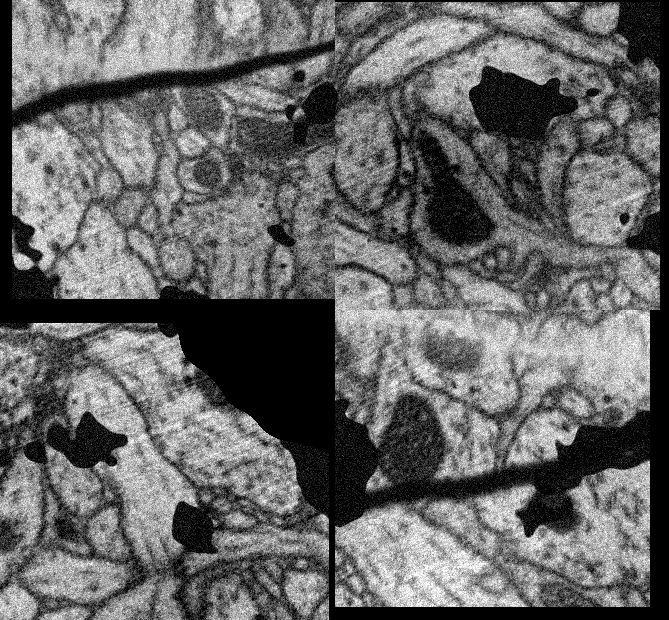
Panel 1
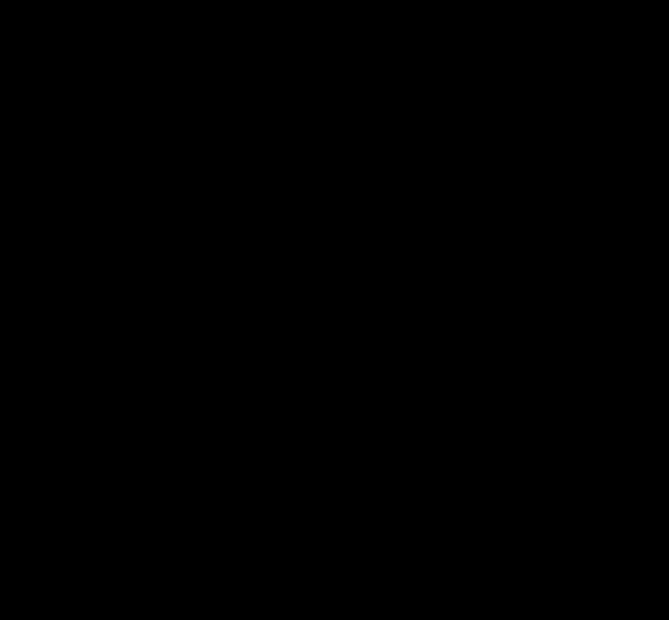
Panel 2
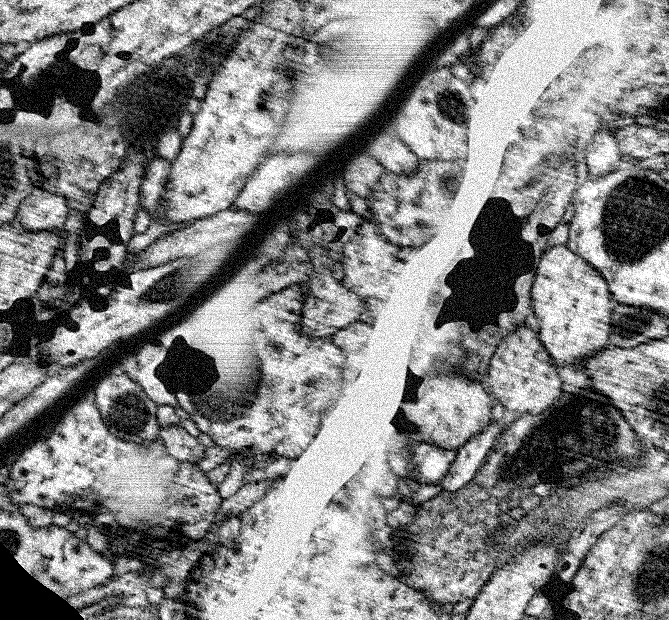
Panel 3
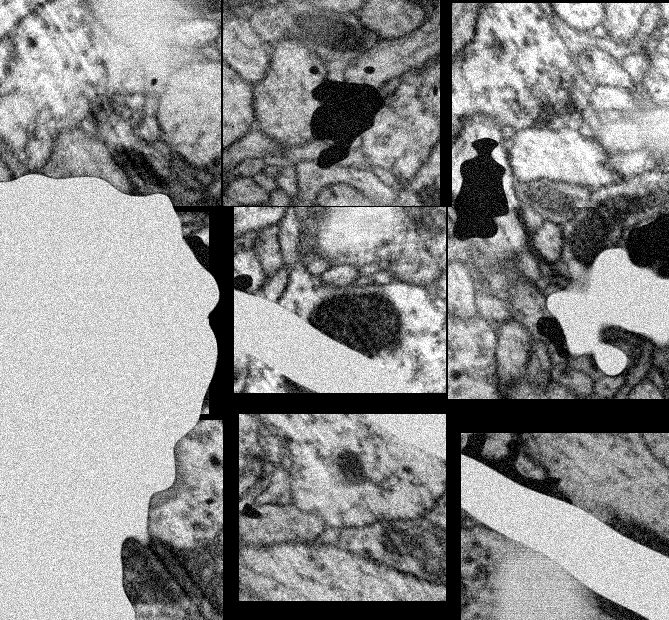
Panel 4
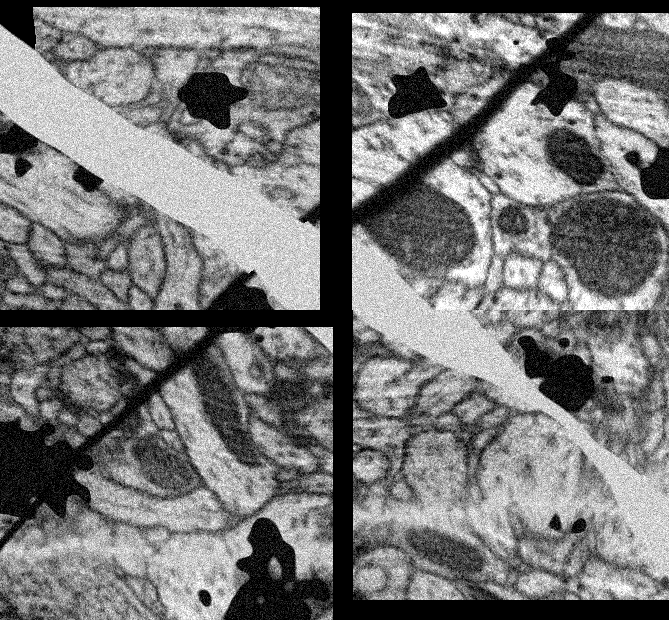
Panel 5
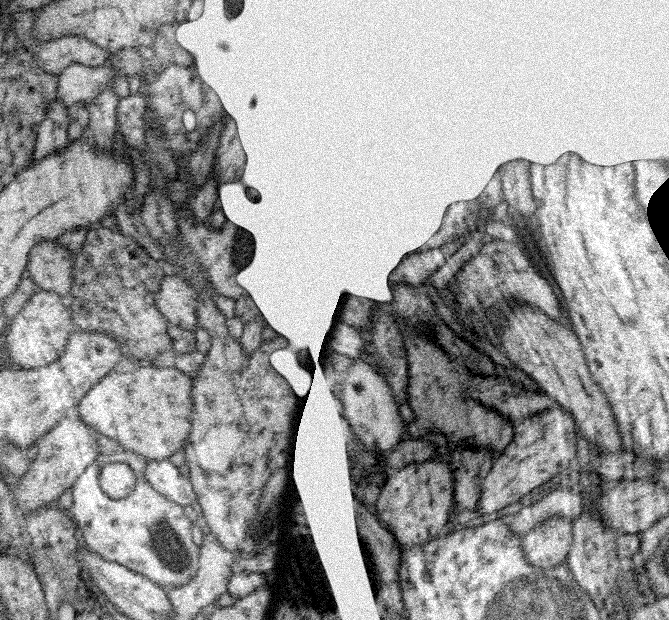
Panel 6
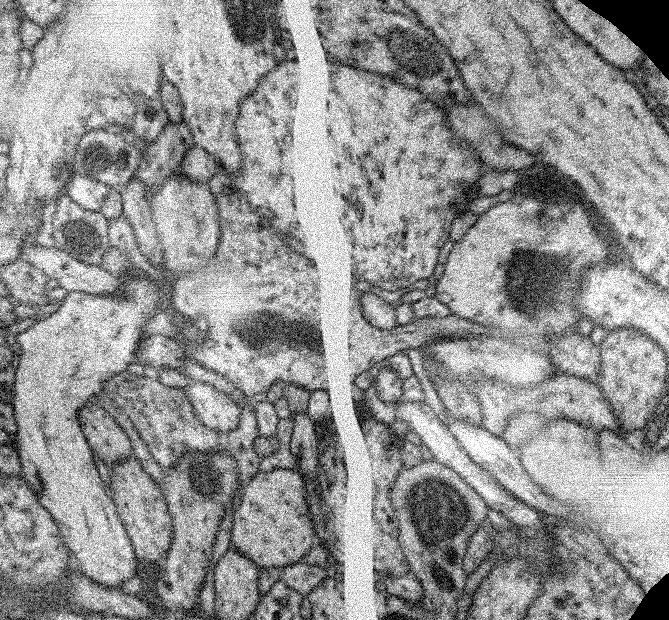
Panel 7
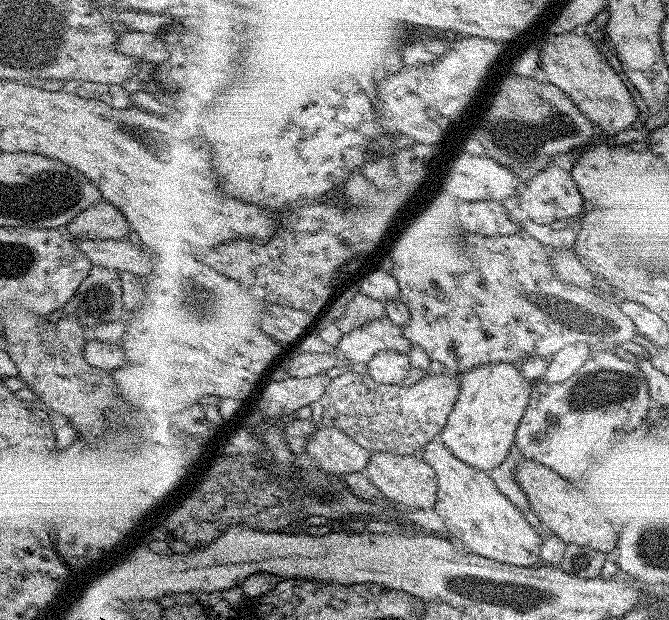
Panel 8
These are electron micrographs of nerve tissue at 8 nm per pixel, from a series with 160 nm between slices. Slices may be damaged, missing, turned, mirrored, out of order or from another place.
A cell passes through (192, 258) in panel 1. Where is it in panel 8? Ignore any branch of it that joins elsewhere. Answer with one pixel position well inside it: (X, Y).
(105, 221)

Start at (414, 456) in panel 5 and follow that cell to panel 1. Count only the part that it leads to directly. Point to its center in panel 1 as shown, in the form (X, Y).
(3, 533)

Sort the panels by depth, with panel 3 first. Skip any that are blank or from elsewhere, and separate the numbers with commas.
3, 8, 6, 7, 1, 4, 5

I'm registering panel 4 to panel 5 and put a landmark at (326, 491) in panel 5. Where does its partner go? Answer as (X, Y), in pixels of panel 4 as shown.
(376, 151)

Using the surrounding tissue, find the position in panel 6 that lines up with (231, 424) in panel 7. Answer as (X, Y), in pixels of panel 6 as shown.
(174, 312)

